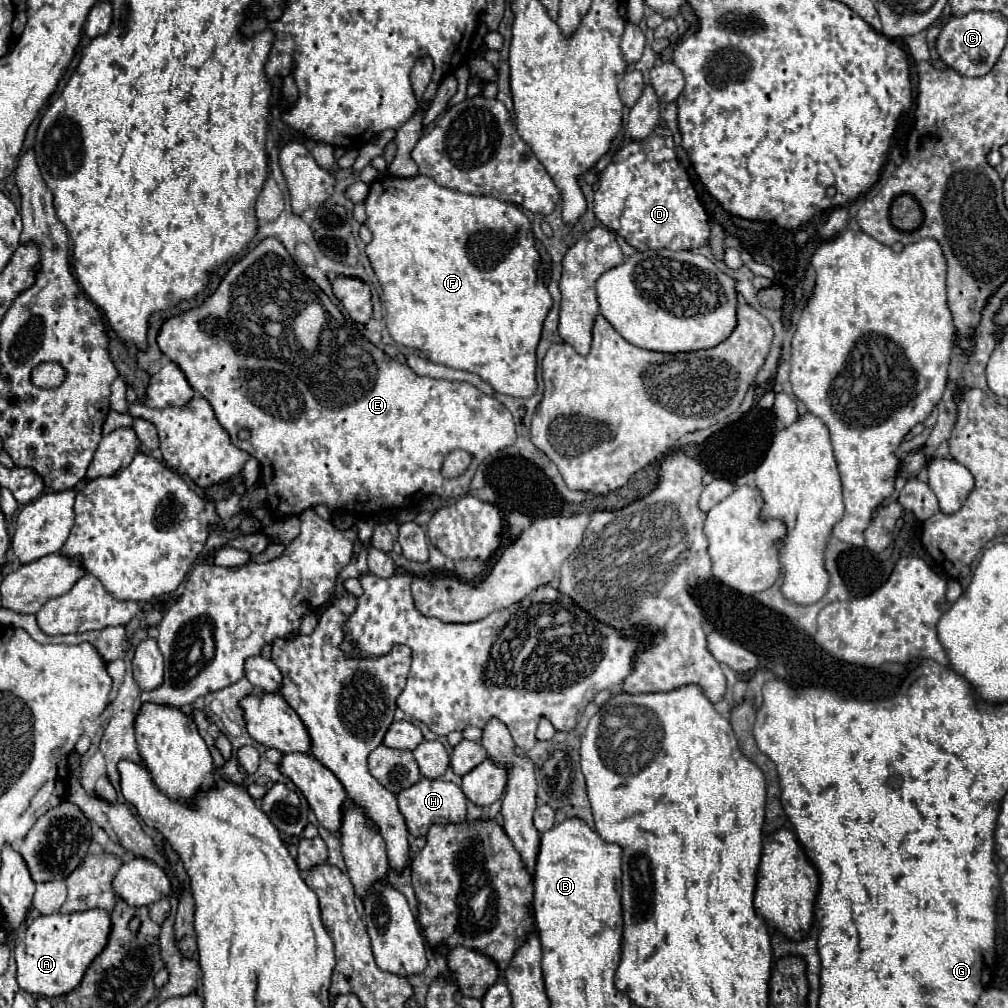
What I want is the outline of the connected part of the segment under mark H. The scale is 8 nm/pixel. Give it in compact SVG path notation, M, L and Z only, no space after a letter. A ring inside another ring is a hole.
M421 778L417 784L413 784L407 790L399 792L399 810L405 816L407 828L411 836L423 836L433 824L449 824L449 822L461 822L465 818L465 808L467 808L467 798L463 790L445 780L437 778Z

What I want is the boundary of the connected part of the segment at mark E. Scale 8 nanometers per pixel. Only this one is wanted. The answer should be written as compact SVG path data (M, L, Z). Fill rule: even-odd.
M265 238L225 274L213 296L199 308L169 318L161 326L157 342L161 352L183 370L193 390L213 406L219 424L231 440L239 440L237 432L249 426L249 442L233 444L259 460L261 484L267 488L267 506L277 516L301 514L319 504L325 504L331 512L343 508L357 516L373 516L381 508L411 508L431 494L459 498L469 492L479 462L515 442L513 416L497 398L483 394L469 382L417 376L407 364L397 364L397 360L389 358L347 324L335 304L333 332L325 326L319 348L313 354L305 354L289 322L269 320L255 312L255 304L271 304L271 294L287 294L289 302L301 302L301 306L319 300L331 314L331 300L303 274L285 246L275 238ZM289 394L301 396L307 402L291 410L285 402ZM457 448L471 452L475 460L463 476L447 480L441 476L441 464Z

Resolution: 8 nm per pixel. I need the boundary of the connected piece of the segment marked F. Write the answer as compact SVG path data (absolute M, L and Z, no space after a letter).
M389 174L375 178L371 182L371 190L365 200L365 210L367 210L365 224L373 234L373 240L365 246L365 252L369 256L371 268L375 270L375 276L379 278L381 288L383 288L385 310L387 310L387 328L389 328L391 338L401 346L421 350L425 354L425 358L429 358L435 364L443 364L443 366L449 366L455 370L467 370L467 372L477 374L481 380L489 382L495 388L495 392L499 392L499 394L509 394L515 398L531 398L537 392L535 350L541 340L543 323L551 310L553 300L543 281L543 270L537 269L539 252L535 250L533 240L531 240L531 248L529 248L529 230L531 230L529 218L517 206L513 206L509 202L497 200L493 196L473 196L473 194L449 190L449 188L437 186L433 178L427 178L423 174L417 174L413 178L395 178Z

